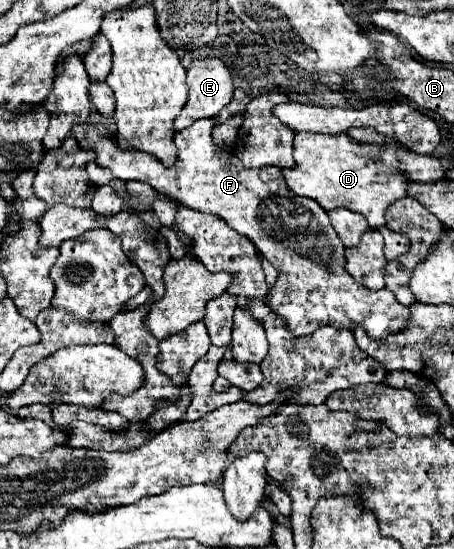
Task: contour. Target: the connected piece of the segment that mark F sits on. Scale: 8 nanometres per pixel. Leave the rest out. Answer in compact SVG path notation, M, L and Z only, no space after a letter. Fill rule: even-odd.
M201 119L201 121L195 121L191 127L183 129L179 135L175 135L179 161L173 167L163 167L153 155L147 155L147 153L119 151L119 145L115 143L115 139L107 137L105 129L99 125L85 123L79 127L73 127L73 133L79 135L79 141L83 143L83 147L91 147L91 151L97 153L95 161L99 161L101 167L111 169L111 173L117 179L149 183L157 193L163 193L175 201L181 201L183 205L191 209L207 211L221 217L233 231L247 237L259 249L259 253L265 259L269 259L273 267L279 271L279 279L275 287L269 289L267 299L271 303L271 309L287 321L287 327L297 337L309 335L323 325L331 325L335 329L347 329L347 331L353 331L355 325L361 325L371 339L385 339L387 335L405 331L409 327L409 309L401 305L389 289L371 291L367 287L359 287L359 283L355 283L351 275L347 275L345 259L343 259L345 247L341 239L335 235L325 209L321 209L319 203L315 203L313 199L295 195L287 187L279 169L275 167L245 169L243 163L235 155L227 151L219 151L219 147L211 143L211 127L213 127L211 119Z

